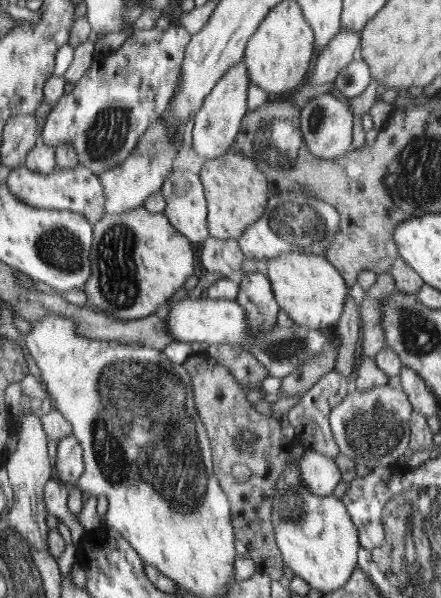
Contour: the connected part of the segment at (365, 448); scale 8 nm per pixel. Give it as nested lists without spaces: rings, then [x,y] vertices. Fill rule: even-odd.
[[[381,385],[366,391],[351,388],[329,414],[333,438],[343,456],[373,470],[396,465],[395,455],[403,455],[410,444],[412,405],[401,386]]]

